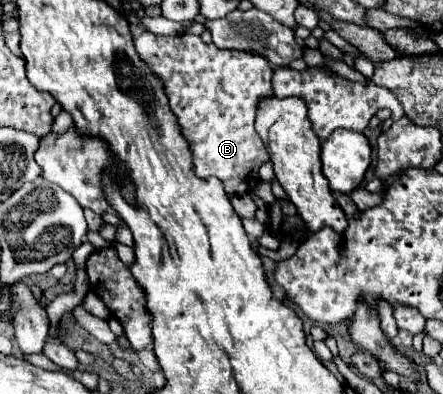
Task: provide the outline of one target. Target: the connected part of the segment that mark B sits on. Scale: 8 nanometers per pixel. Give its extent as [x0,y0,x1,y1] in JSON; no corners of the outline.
[134,32,272,196]

